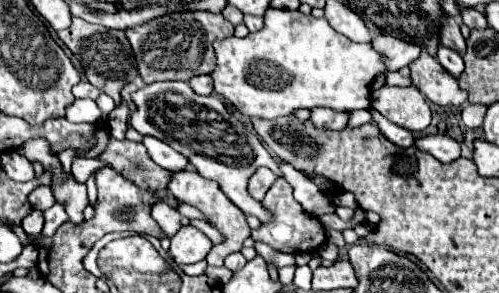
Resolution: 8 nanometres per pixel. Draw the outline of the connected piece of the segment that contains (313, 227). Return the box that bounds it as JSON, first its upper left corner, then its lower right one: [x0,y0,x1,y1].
[251,177,325,253]

